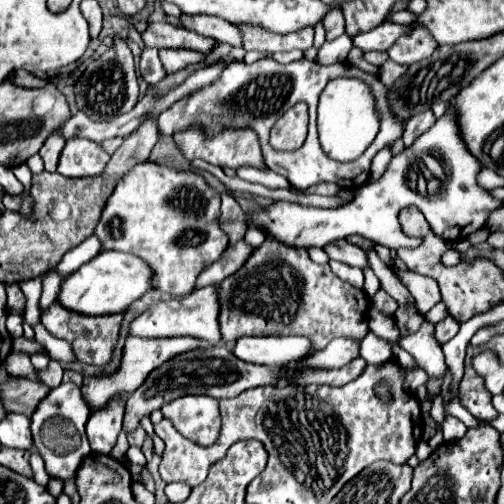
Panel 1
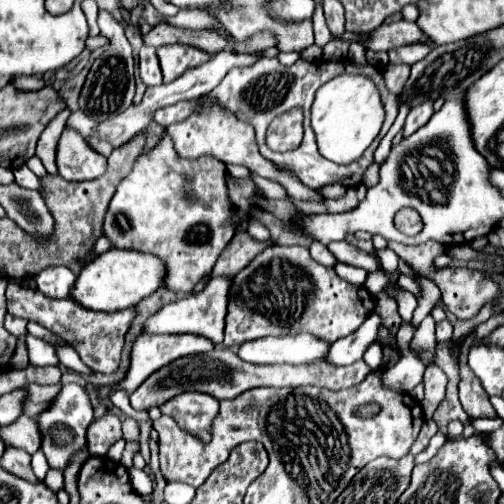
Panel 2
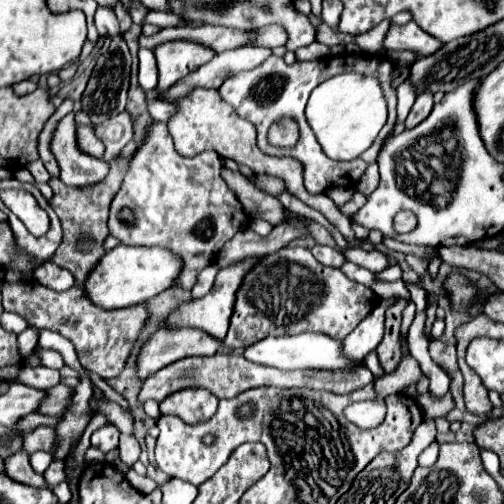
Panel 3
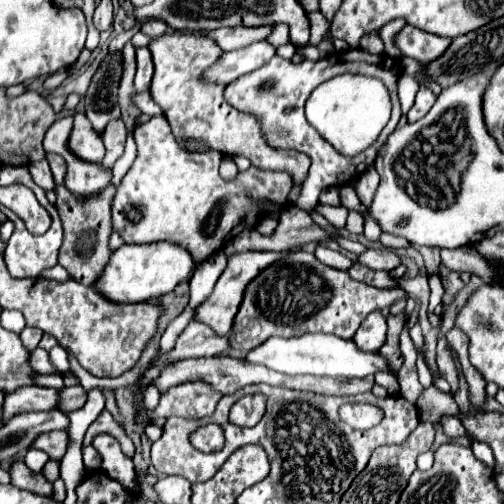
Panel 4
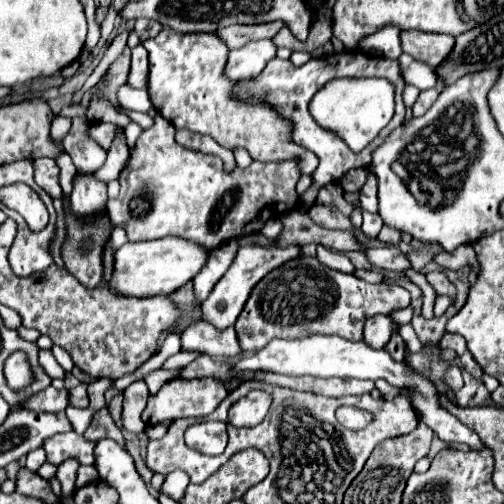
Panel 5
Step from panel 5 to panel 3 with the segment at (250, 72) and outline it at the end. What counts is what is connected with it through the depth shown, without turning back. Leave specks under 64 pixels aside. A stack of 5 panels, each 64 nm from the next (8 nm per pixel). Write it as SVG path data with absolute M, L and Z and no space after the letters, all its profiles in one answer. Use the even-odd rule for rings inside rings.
M242 46L238 50L220 52L208 64L204 64L202 68L198 68L196 72L192 72L190 76L182 78L180 84L176 84L170 90L170 94L174 98L180 98L180 96L188 94L196 86L202 86L202 88L220 88L220 84L228 76L260 66L270 54L272 54L272 50L270 48L262 48L262 46Z

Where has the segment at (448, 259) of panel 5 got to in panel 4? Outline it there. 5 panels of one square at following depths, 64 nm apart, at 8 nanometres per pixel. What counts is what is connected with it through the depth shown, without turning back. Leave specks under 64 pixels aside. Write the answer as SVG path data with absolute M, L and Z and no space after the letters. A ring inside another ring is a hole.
M460 246L460 248L440 250L441 264L448 270L462 270L480 276L484 282L494 282L496 280L496 270L476 252L474 246Z

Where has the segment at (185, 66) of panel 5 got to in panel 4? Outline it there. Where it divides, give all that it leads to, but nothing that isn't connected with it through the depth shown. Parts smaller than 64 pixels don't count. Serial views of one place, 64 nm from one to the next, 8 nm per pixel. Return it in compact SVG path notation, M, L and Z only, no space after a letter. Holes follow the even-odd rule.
M166 32L158 38L154 38L148 44L148 50L152 52L154 62L154 76L150 84L150 94L154 102L162 108L164 118L172 126L172 132L176 140L202 140L212 150L218 150L222 154L230 156L246 156L252 160L254 166L264 170L286 170L292 174L294 184L302 182L308 176L308 168L312 160L296 150L280 150L268 146L264 140L264 132L260 128L260 120L256 120L252 114L240 112L234 106L230 106L224 98L224 84L210 84L202 80L202 74L214 66L220 56L222 48L204 34L188 34L188 32Z

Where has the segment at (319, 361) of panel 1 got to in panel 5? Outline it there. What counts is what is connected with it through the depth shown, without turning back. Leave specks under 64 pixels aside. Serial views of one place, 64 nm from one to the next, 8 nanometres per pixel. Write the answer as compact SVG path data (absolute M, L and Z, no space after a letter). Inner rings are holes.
M378 314L366 320L364 326L364 342L370 344L372 348L384 348L392 334L396 334L400 326L388 316L388 314Z

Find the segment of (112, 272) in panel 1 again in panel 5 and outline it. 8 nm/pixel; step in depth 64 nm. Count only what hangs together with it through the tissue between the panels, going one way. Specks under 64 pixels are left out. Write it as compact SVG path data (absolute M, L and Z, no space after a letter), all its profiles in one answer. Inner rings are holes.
M164 236L152 242L126 242L114 254L114 274L110 280L110 290L136 298L172 294L174 290L190 282L206 262L208 262L208 250L180 236L170 238Z

